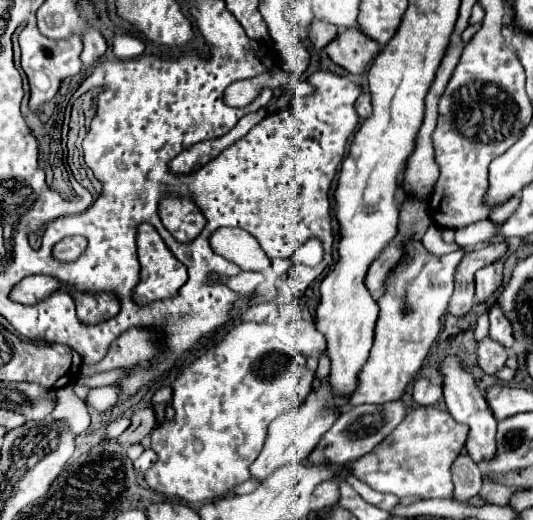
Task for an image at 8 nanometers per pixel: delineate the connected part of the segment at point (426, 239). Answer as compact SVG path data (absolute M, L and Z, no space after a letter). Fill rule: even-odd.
M431 222L429 228L427 228L427 232L425 232L423 238L421 238L421 242L425 244L425 248L427 248L431 254L443 256L443 254L447 254L447 252L453 252L453 250L461 248L457 242L447 244L447 242L441 238L441 232L443 232L441 226L435 226L435 222Z

